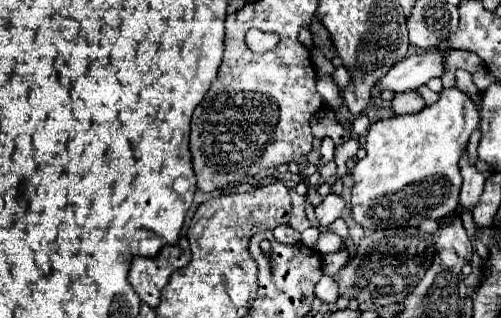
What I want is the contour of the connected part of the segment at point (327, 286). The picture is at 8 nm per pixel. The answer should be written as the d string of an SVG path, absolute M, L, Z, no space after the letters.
M322 276L320 278L320 282L316 284L316 290L314 290L314 294L322 300L322 302L336 302L336 298L338 298L338 282L332 278L332 276Z

